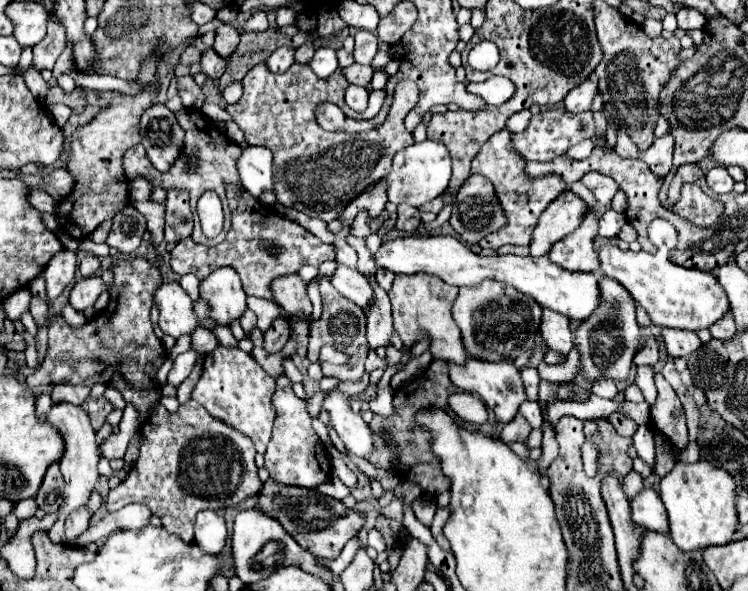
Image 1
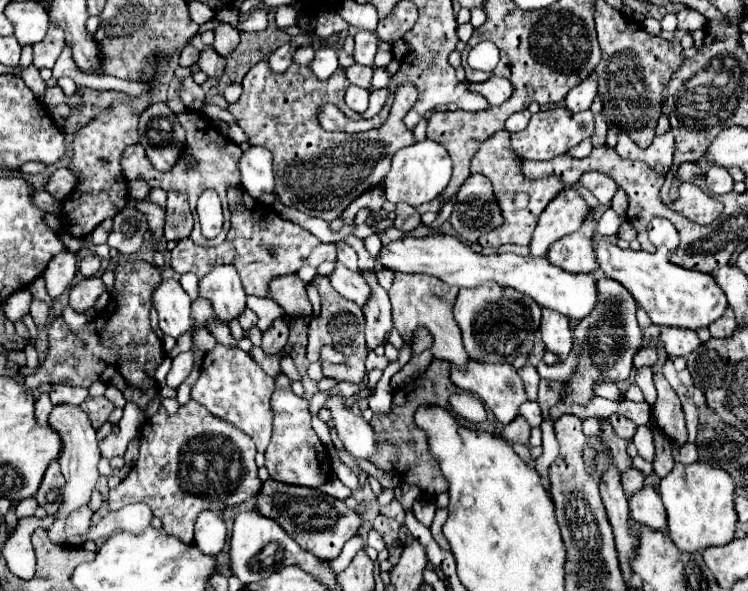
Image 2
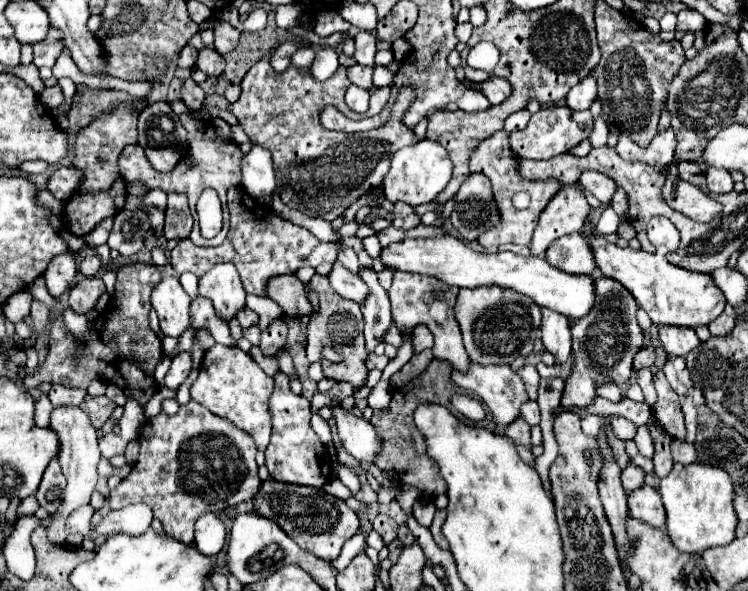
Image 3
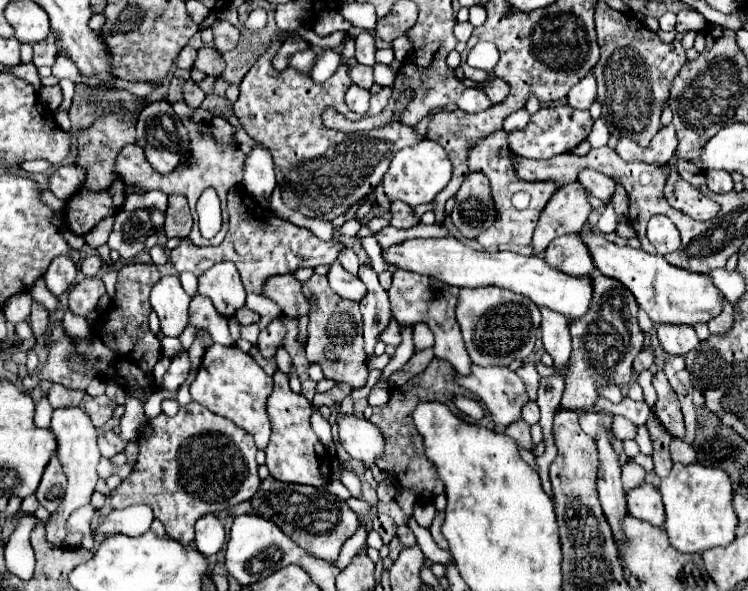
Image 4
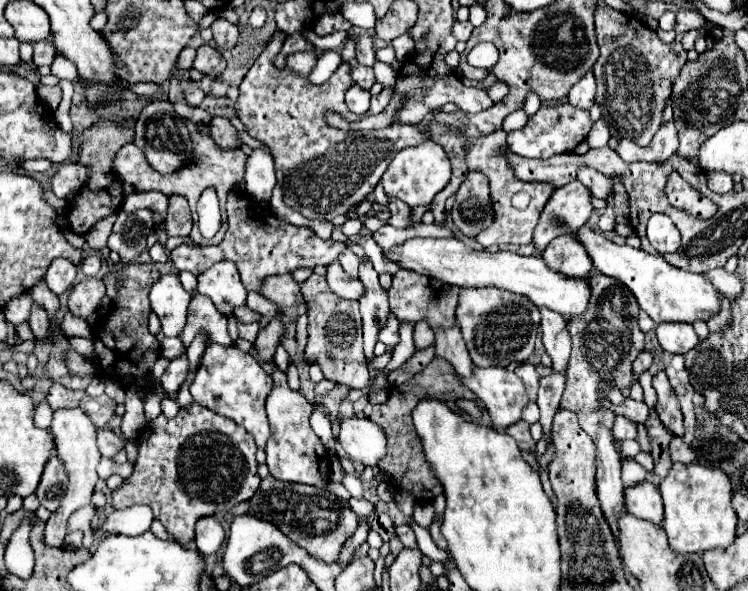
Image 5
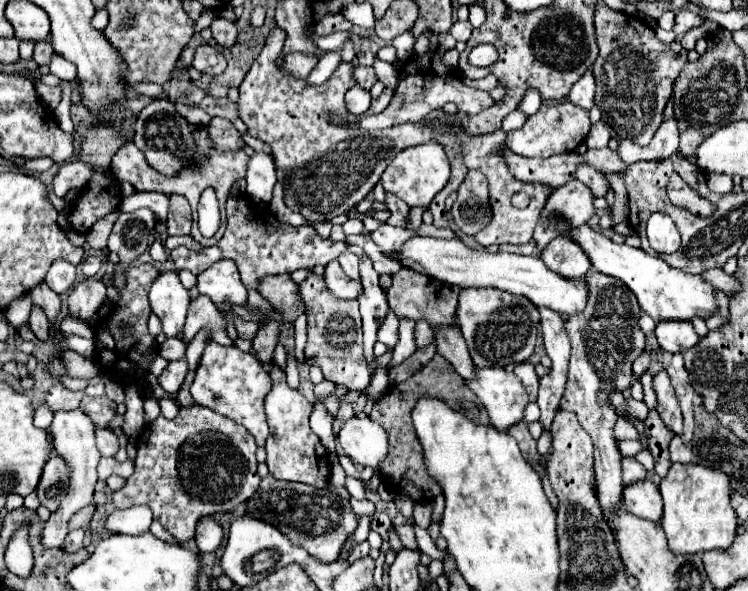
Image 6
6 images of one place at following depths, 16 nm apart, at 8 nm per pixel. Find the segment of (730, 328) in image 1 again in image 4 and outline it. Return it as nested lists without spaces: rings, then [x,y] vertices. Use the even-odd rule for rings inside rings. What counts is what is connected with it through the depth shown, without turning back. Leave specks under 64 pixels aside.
[[[724,298],[724,310],[720,312],[720,316],[716,316],[716,318],[712,318],[712,320],[708,322],[708,328],[710,328],[712,334],[722,334],[722,332],[726,332],[730,326],[732,326],[732,306],[730,306],[730,302]]]

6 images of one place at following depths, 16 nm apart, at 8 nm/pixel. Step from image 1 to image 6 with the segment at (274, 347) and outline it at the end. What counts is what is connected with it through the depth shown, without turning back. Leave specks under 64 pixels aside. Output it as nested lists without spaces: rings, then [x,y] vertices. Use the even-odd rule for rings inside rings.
[[[270,320],[268,324],[260,326],[256,336],[252,338],[252,350],[256,354],[256,358],[262,362],[262,364],[268,364],[272,362],[272,350],[276,346],[276,338],[278,338],[278,332],[280,332],[280,324],[276,320]]]

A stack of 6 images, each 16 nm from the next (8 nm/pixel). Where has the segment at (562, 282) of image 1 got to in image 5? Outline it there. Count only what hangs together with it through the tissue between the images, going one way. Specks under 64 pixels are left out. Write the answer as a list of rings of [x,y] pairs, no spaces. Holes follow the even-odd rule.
[[[412,238],[406,240],[400,248],[392,248],[386,254],[388,260],[398,262],[406,270],[414,270],[418,274],[432,276],[444,284],[460,286],[460,288],[478,288],[478,286],[494,286],[500,290],[508,290],[514,294],[522,294],[530,298],[536,306],[546,306],[554,312],[566,314],[566,318],[584,312],[588,304],[588,282],[572,280],[552,272],[540,256],[520,256],[510,252],[490,254],[486,250],[472,250],[458,238]]]

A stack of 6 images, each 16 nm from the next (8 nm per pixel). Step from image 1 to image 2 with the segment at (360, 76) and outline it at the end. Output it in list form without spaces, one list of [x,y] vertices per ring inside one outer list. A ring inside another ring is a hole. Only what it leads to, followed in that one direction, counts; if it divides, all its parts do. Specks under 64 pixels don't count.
[[[354,64],[354,66],[346,68],[346,76],[352,84],[356,84],[360,88],[370,88],[372,86],[372,66]]]

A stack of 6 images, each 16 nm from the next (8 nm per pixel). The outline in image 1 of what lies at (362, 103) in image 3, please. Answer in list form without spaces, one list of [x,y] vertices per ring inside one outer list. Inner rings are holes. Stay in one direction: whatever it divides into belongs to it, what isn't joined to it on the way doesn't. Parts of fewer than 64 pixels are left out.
[[[350,84],[346,90],[346,104],[356,112],[364,112],[368,106],[368,90]]]

